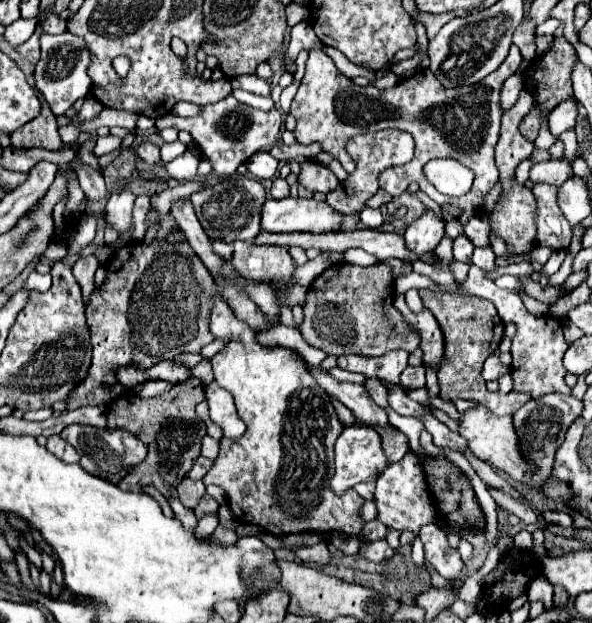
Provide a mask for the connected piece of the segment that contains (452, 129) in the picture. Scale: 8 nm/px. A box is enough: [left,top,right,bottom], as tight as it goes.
[290,47,522,225]

